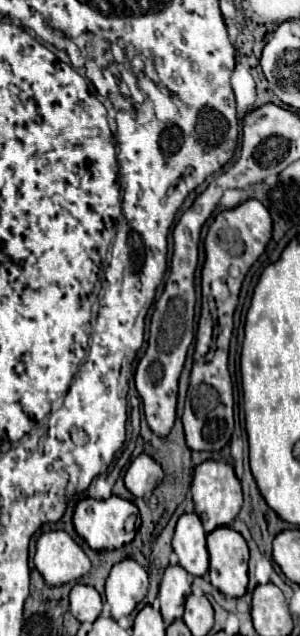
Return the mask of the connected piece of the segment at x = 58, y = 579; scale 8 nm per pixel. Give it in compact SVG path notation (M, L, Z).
M63 530L45 532L37 540L33 562L45 584L51 588L79 580L91 570L91 562L83 548Z

